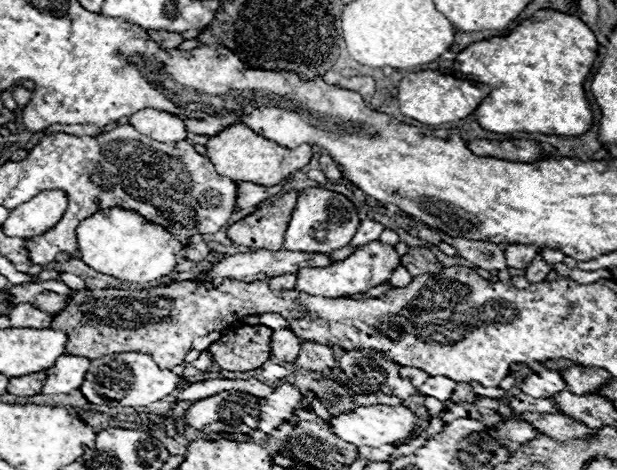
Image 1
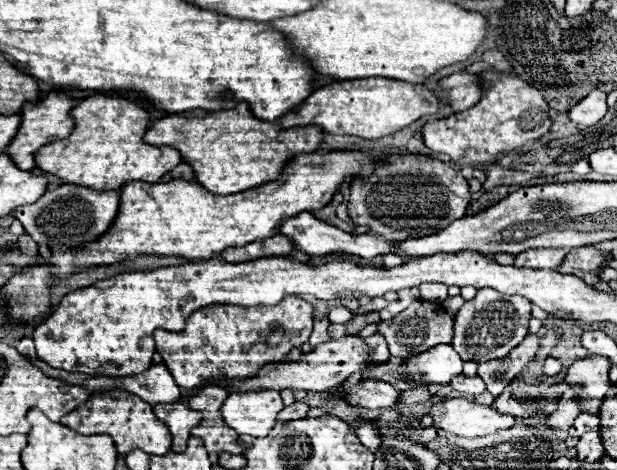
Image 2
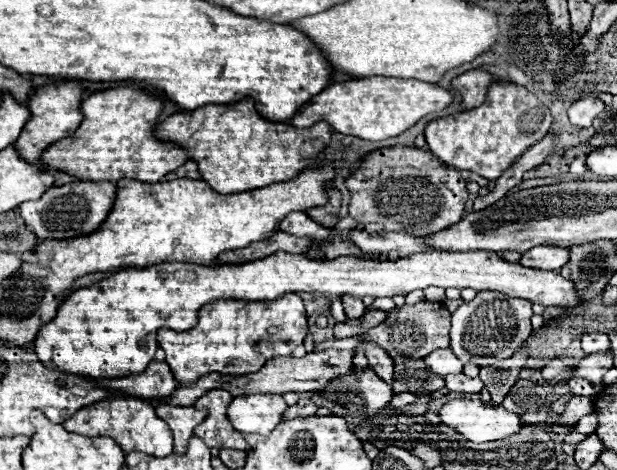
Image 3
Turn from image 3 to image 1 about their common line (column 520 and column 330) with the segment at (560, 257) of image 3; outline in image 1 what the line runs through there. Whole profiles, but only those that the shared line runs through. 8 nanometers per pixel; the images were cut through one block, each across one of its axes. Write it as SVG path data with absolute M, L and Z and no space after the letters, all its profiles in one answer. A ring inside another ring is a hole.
M256 250L256 252L246 252L246 254L234 254L222 258L214 268L206 272L206 278L200 284L212 282L214 278L236 278L244 282L254 282L254 280L266 280L274 278L280 274L298 274L300 268L322 268L330 266L334 260L328 254L312 254L312 252L290 252L290 250Z

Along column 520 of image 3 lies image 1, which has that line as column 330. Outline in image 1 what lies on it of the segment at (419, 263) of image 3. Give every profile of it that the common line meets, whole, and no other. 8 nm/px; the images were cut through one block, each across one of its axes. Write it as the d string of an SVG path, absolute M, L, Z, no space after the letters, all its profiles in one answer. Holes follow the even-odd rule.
M370 242L368 246L358 248L346 260L334 262L332 266L324 266L324 270L300 270L300 274L296 276L298 278L296 290L312 294L312 296L324 296L324 298L352 296L352 294L360 294L360 292L366 292L368 288L388 282L398 266L400 266L400 254L396 252L394 246L388 246L384 242Z

